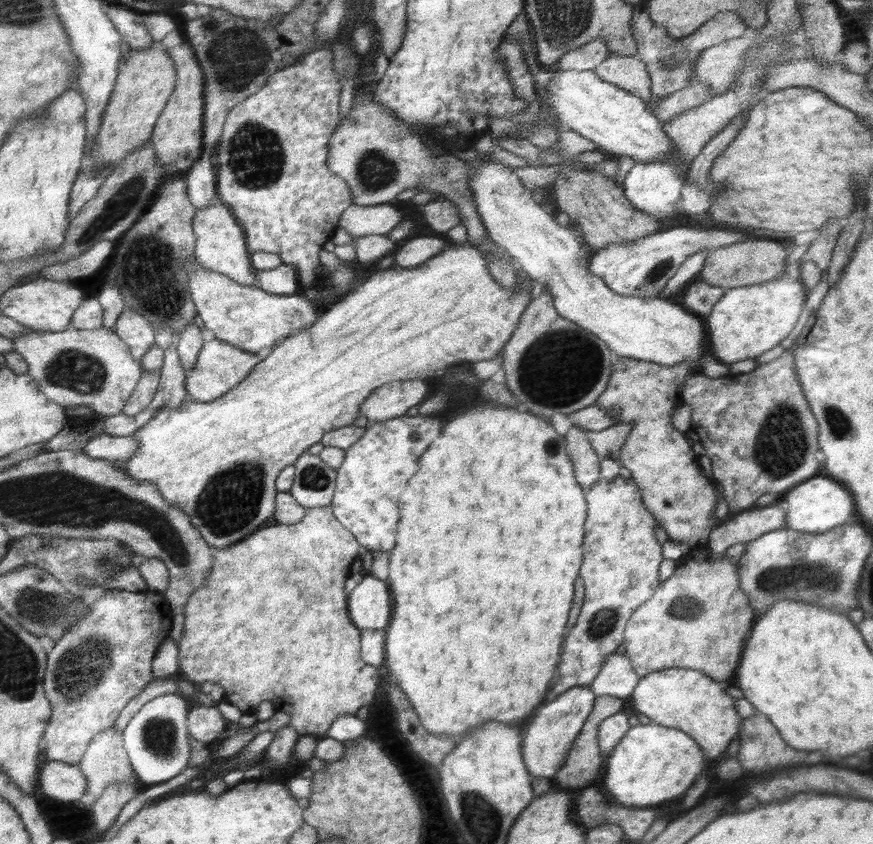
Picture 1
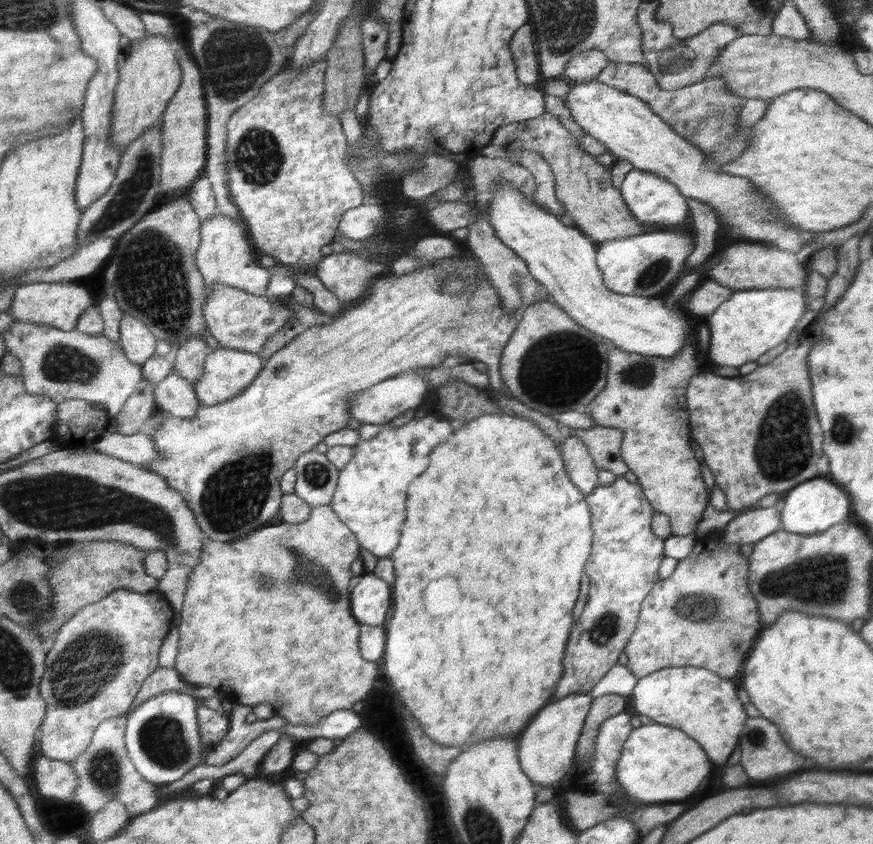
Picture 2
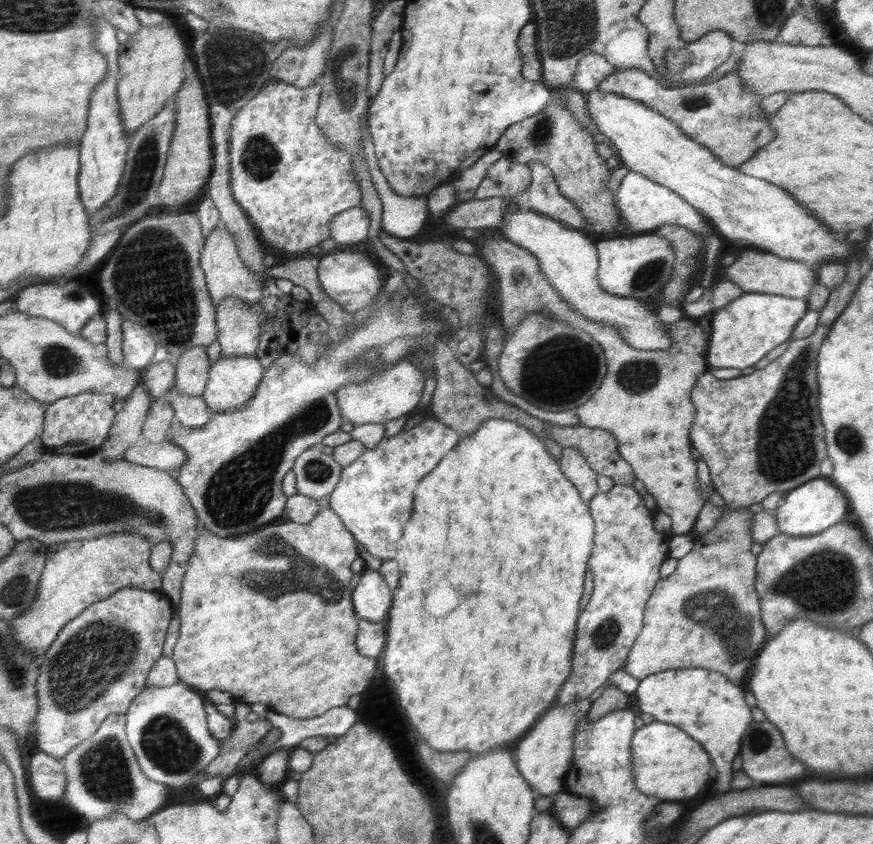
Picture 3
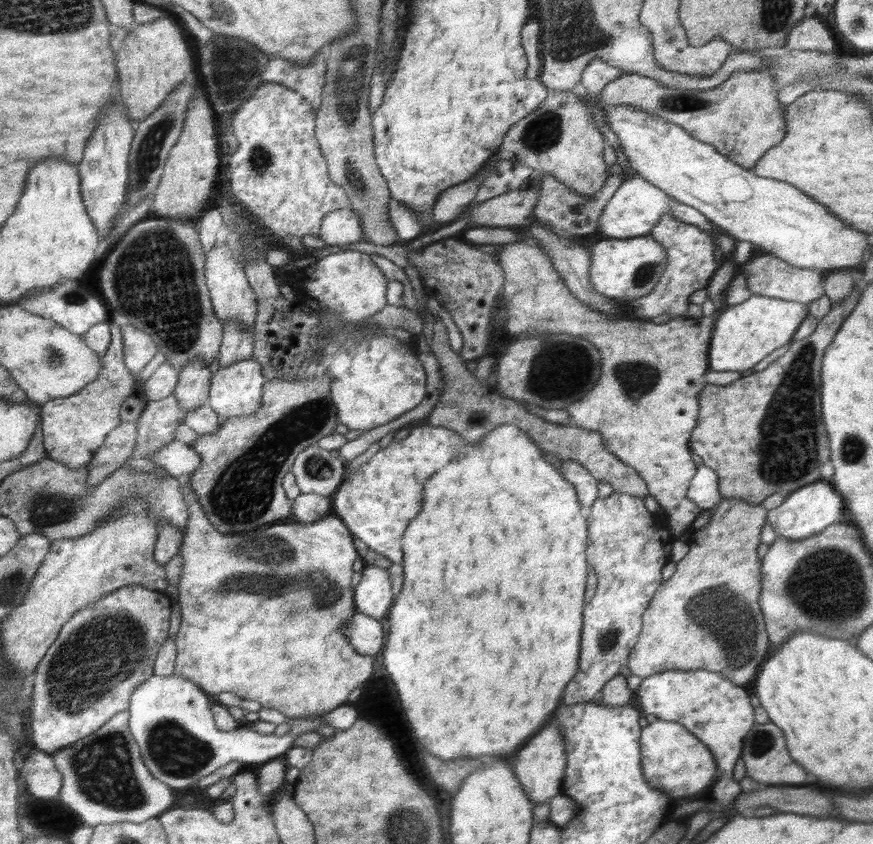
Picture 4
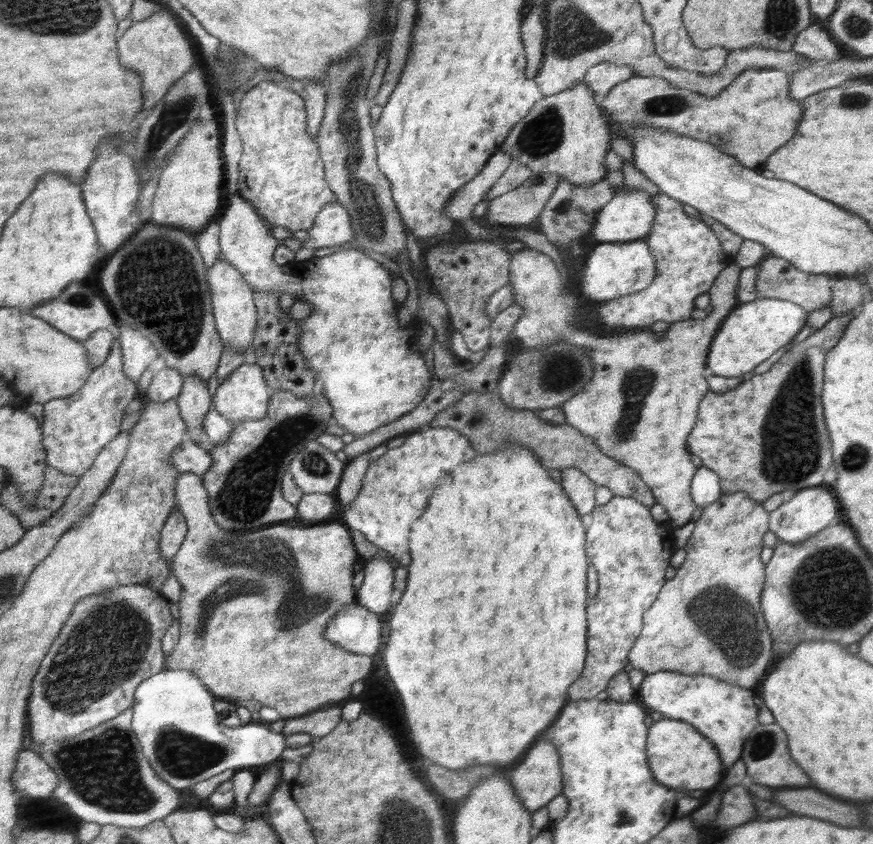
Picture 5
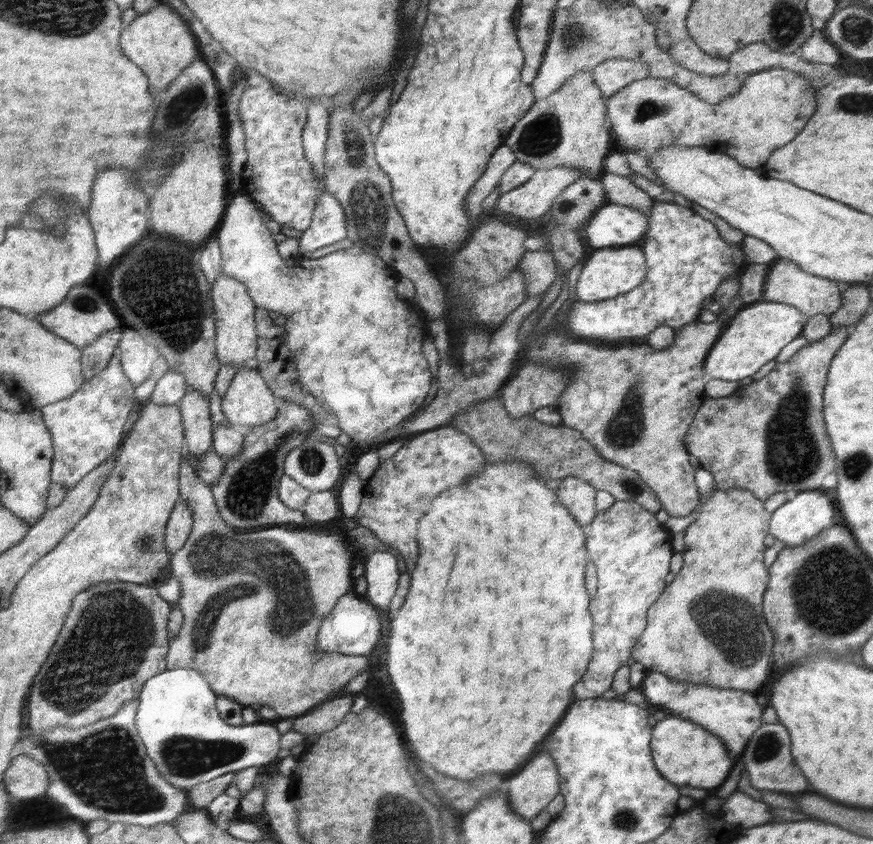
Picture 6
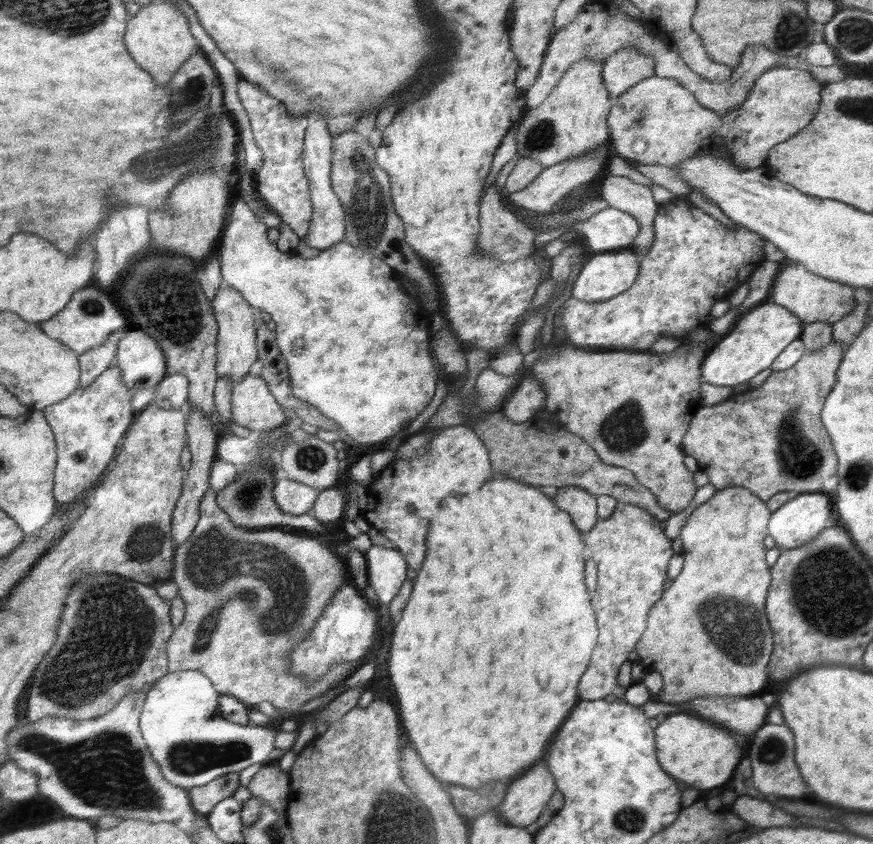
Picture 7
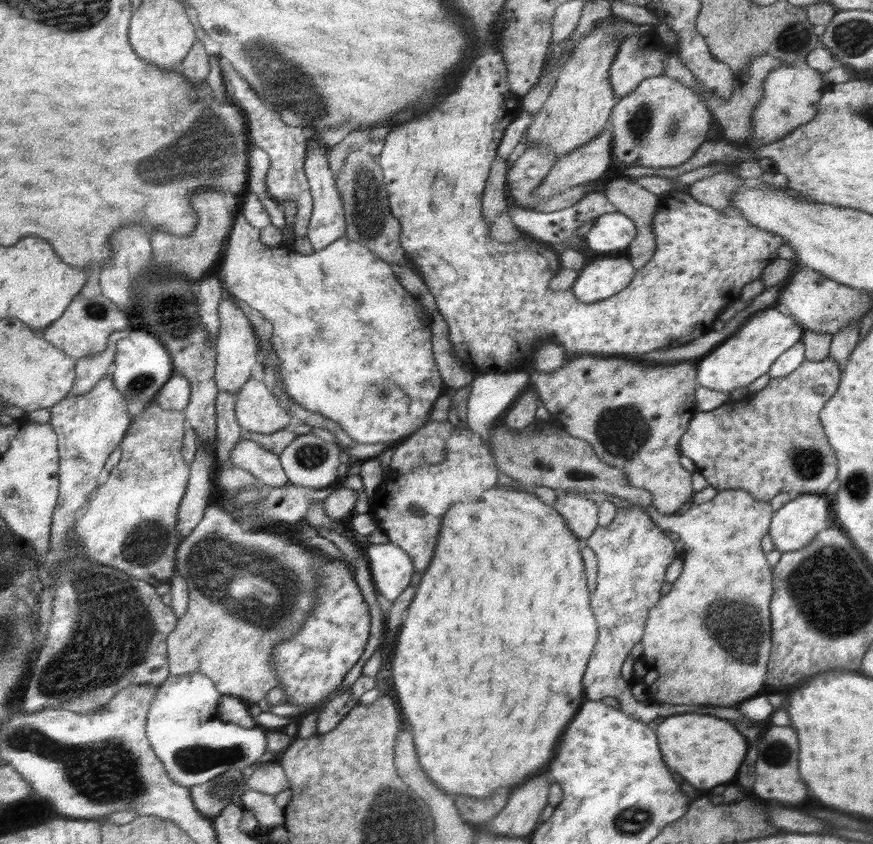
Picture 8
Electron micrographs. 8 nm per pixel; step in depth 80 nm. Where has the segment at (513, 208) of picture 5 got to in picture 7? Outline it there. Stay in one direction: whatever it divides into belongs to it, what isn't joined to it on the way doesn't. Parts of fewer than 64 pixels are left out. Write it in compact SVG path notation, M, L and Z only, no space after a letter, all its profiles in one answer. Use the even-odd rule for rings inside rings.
M608 141L599 148L587 152L578 158L569 158L545 168L526 188L513 192L508 196L508 204L514 208L524 208L530 214L543 214L551 212L552 208L560 202L560 200L568 195L572 189L578 185L584 185L592 181L595 176L602 170L604 164L608 163L610 158L608 151Z

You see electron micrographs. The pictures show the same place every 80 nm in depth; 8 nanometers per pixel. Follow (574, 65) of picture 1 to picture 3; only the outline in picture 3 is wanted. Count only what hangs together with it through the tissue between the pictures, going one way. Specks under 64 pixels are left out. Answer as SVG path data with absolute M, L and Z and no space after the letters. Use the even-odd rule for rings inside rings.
M586 55L586 58L580 60L578 70L576 70L575 76L571 80L570 88L581 92L591 91L598 87L602 80L616 69L606 61L605 56Z

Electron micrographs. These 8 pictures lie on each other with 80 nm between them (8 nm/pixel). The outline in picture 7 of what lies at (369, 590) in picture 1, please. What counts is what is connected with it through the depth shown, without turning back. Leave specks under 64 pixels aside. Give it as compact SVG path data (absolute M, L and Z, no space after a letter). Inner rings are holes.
M372 546L365 554L367 560L367 577L368 585L374 590L381 604L389 604L400 590L404 580L408 579L406 570L409 569L408 563L404 559L404 555L398 550L383 548L382 546Z

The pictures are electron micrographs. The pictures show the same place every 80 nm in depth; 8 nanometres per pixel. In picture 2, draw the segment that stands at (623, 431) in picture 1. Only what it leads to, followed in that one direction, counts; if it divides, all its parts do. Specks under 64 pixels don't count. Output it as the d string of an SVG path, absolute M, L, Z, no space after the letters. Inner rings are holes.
M595 425L590 428L569 428L568 436L577 436L587 447L598 470L606 469L616 473L617 478L625 478L628 465L620 456L623 430Z

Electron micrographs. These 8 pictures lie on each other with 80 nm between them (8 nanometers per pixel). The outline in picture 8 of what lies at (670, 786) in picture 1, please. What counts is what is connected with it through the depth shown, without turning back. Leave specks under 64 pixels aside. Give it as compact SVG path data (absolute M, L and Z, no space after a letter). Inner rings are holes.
M677 714L665 717L655 733L664 764L701 791L730 783L726 780L736 776L738 766L748 752L744 736L726 720L712 715Z

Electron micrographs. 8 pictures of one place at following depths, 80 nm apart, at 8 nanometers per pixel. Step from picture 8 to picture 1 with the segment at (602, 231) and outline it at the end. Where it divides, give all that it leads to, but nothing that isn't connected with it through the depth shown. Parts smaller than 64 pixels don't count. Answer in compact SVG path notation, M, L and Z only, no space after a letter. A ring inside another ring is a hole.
M674 159L668 161L652 161L651 163L635 163L626 173L623 180L623 191L634 208L649 215L674 216L679 212L677 204L683 187L683 172Z

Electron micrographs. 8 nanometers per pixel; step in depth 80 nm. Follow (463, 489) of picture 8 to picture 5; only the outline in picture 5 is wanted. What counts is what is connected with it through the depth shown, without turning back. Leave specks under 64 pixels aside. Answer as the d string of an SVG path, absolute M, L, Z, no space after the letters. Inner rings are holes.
M430 427L410 432L404 443L388 449L367 468L362 488L350 508L343 508L344 522L351 530L358 530L366 540L382 549L384 554L394 556L398 564L410 564L408 534L416 518L424 514L430 492L436 482L444 478L444 472L461 467L462 463L478 456L467 436L453 428Z

